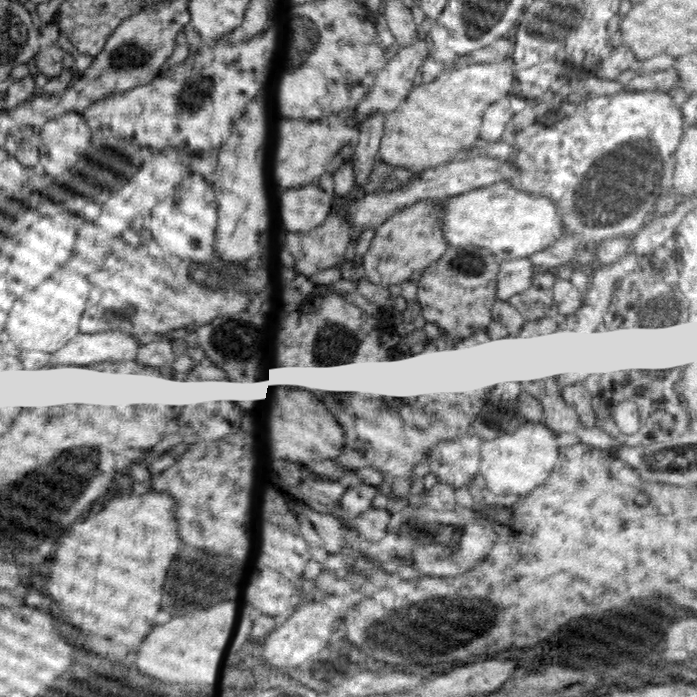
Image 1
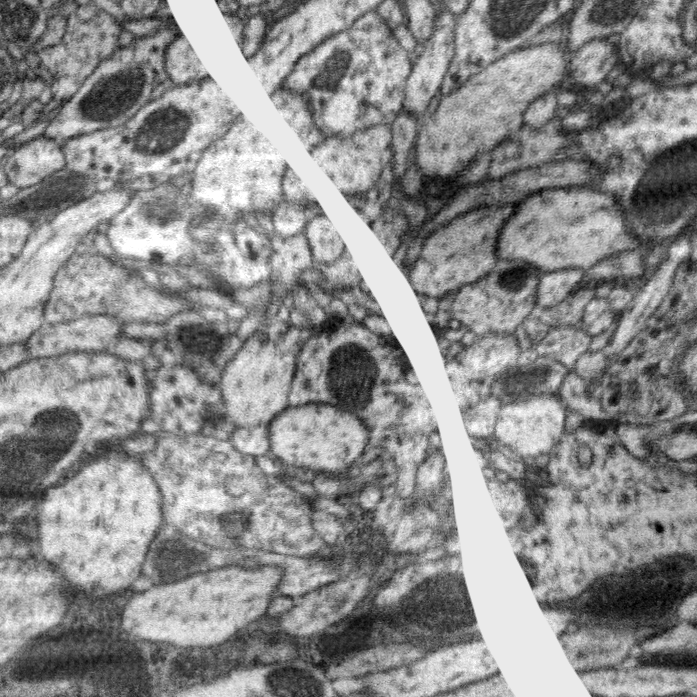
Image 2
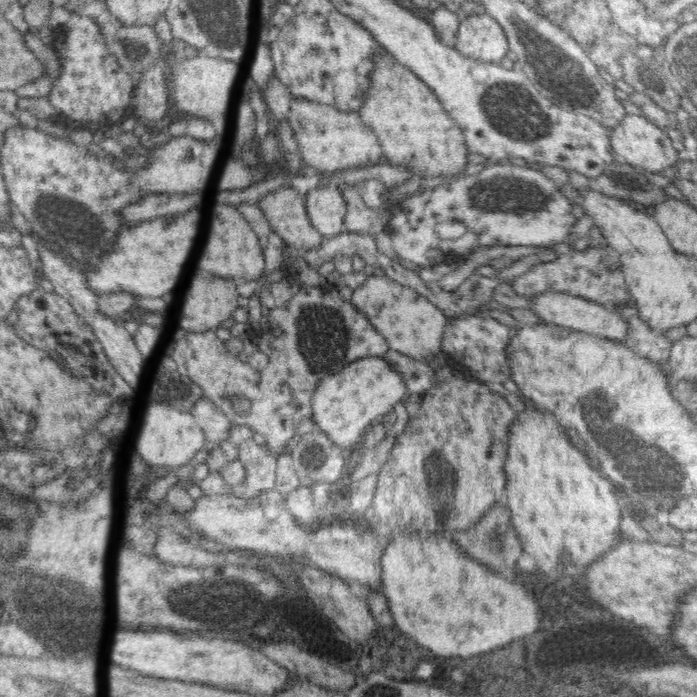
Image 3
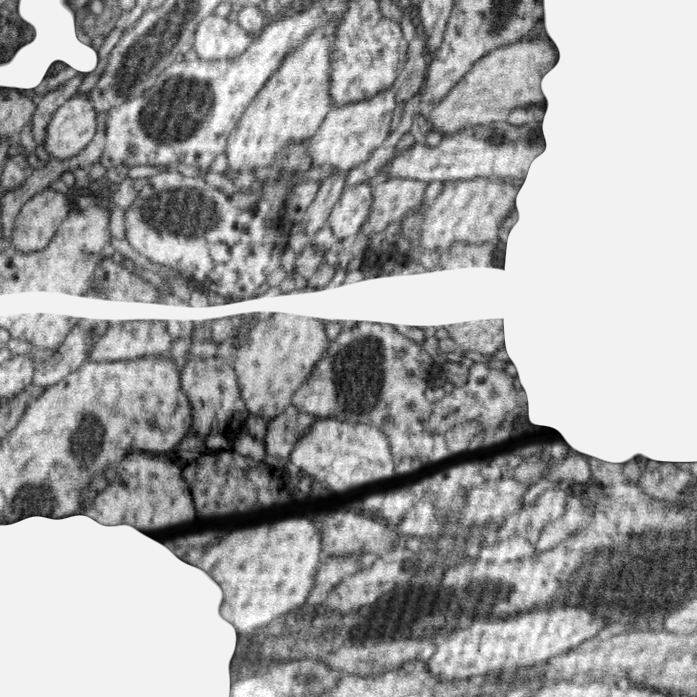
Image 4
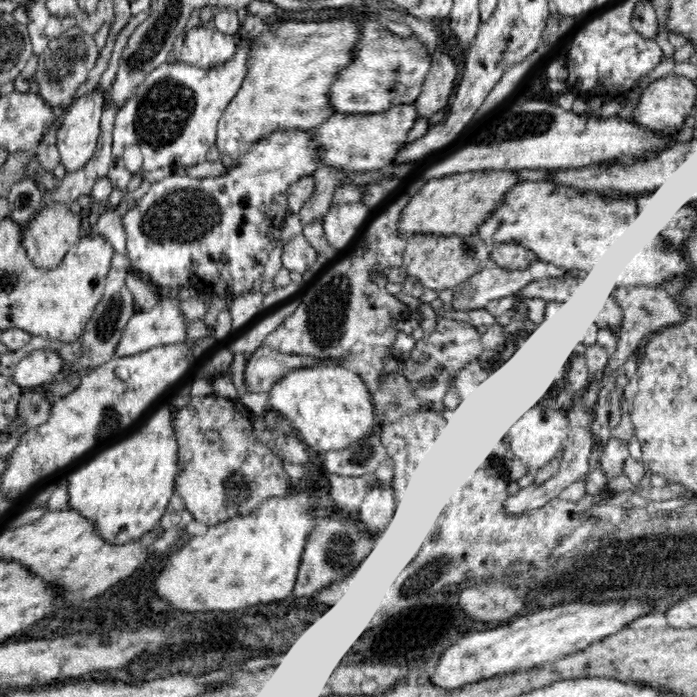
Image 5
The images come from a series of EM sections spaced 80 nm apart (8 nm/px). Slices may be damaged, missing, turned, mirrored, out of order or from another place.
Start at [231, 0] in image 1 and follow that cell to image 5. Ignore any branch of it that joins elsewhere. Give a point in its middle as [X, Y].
[202, 47]

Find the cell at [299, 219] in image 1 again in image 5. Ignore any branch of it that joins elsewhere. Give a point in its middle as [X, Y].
[348, 226]

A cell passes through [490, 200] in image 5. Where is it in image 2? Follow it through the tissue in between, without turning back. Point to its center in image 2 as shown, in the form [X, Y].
[461, 255]

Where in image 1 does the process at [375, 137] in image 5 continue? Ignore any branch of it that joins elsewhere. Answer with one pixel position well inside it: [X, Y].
[293, 153]

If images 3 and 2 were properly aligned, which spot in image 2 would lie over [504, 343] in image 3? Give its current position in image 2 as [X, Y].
[167, 384]

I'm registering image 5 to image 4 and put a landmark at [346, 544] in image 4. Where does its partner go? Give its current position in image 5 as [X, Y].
[321, 540]

